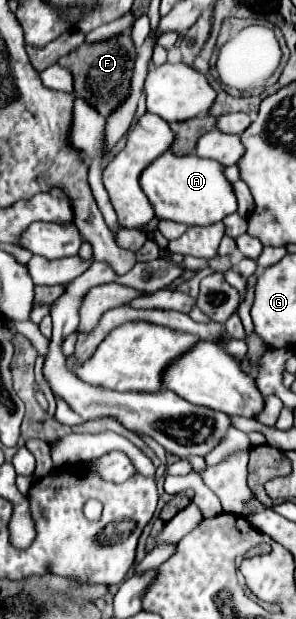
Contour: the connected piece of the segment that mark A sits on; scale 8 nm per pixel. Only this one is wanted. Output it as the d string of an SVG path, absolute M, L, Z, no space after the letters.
M165 151L143 169L139 177L141 189L147 195L155 217L161 221L177 221L185 225L211 225L223 221L237 211L237 199L231 183L223 175L223 165L197 155L175 155Z

